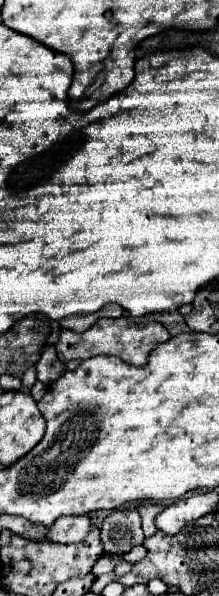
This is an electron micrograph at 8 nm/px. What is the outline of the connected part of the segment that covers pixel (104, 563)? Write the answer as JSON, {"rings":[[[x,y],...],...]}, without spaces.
{"rings":[[[103,555],[103,557],[99,557],[99,561],[95,563],[95,567],[93,567],[93,575],[103,575],[103,573],[113,573],[113,569],[115,569],[115,565],[119,563],[119,561],[123,561],[123,555]]]}

